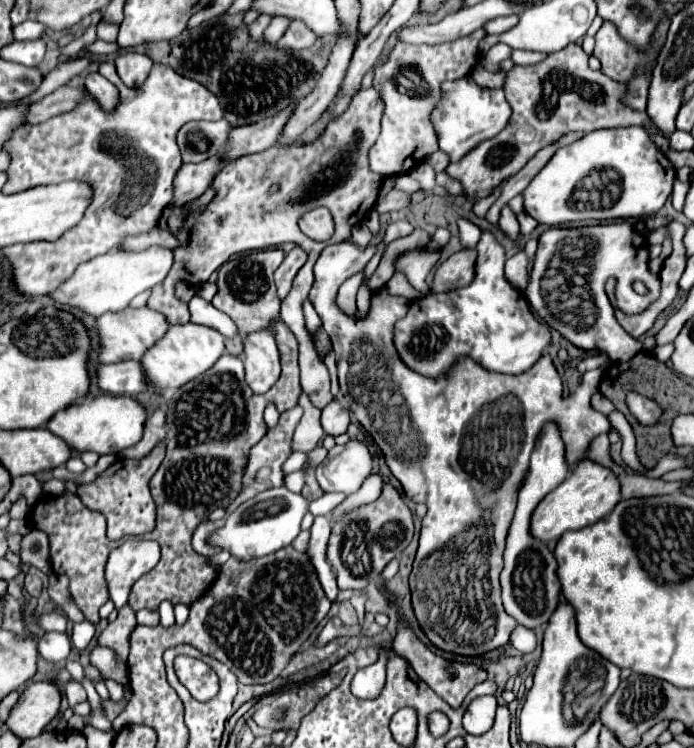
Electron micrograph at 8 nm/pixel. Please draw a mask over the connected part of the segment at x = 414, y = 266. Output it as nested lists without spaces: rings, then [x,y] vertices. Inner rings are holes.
[[[416,248],[416,250],[408,250],[406,254],[400,254],[394,260],[394,268],[396,272],[402,272],[416,290],[425,292],[426,276],[430,274],[430,270],[434,268],[438,260],[440,260],[438,250]]]

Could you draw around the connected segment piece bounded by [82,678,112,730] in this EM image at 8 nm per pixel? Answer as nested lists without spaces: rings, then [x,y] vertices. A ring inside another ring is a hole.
[[[84,678],[82,680],[82,686],[86,688],[86,692],[88,692],[88,702],[90,702],[90,724],[94,726],[94,728],[98,728],[98,730],[112,730],[112,722],[108,720],[108,716],[106,716],[106,710],[104,710],[104,706],[102,706],[102,700],[100,700],[100,696],[98,696],[98,692],[96,692],[96,688],[94,688],[94,684],[88,680],[88,678]]]

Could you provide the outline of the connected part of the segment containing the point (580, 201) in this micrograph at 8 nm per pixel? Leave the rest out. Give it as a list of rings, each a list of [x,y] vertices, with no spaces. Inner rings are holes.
[[[628,126],[628,128],[608,128],[608,130],[596,130],[588,132],[584,138],[572,142],[570,146],[560,148],[550,162],[534,176],[534,180],[528,184],[528,188],[522,192],[524,196],[524,212],[528,212],[532,218],[536,218],[542,224],[562,224],[562,222],[572,222],[572,220],[610,220],[610,218],[640,218],[658,212],[666,198],[672,192],[672,180],[676,178],[676,168],[668,162],[668,158],[654,146],[652,138],[644,128],[638,126]],[[594,170],[614,170],[618,174],[618,186],[586,186],[586,182],[600,182],[600,180],[586,180],[586,176]]]

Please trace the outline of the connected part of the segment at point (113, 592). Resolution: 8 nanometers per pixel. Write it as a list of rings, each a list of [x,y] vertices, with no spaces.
[[[126,540],[112,550],[106,564],[106,580],[110,580],[110,598],[116,610],[128,604],[134,582],[160,560],[160,546],[152,540]]]

